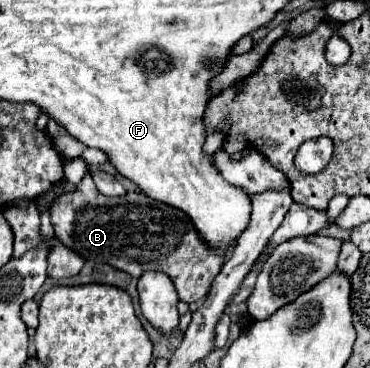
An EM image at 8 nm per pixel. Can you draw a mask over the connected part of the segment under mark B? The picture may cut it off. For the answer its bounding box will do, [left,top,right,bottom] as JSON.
[49,174,227,302]

